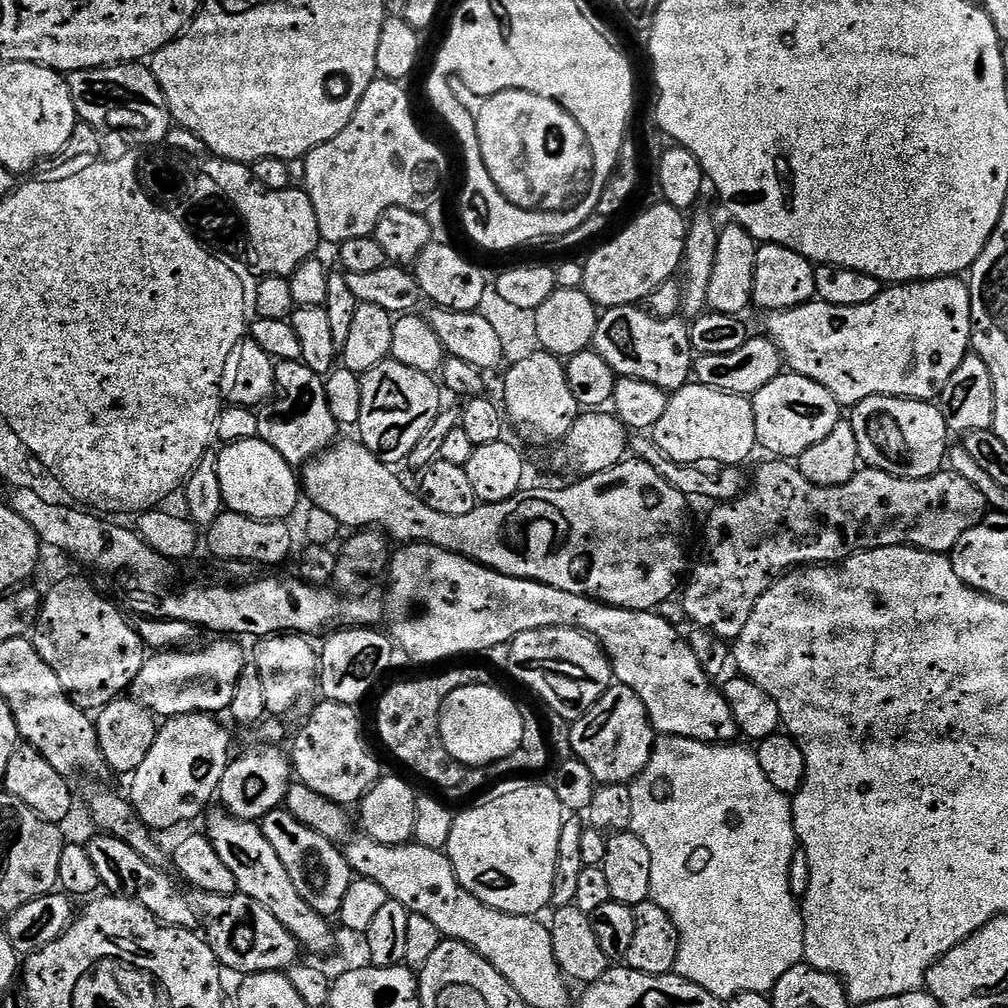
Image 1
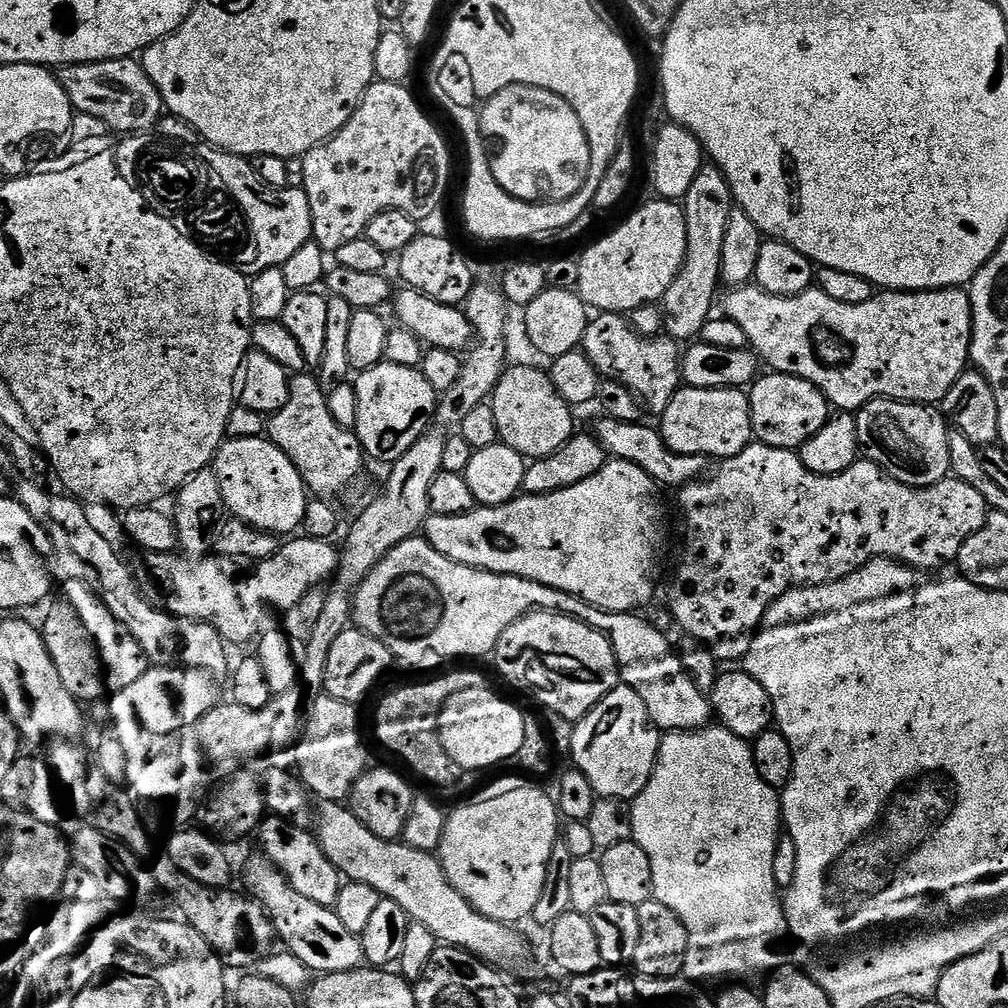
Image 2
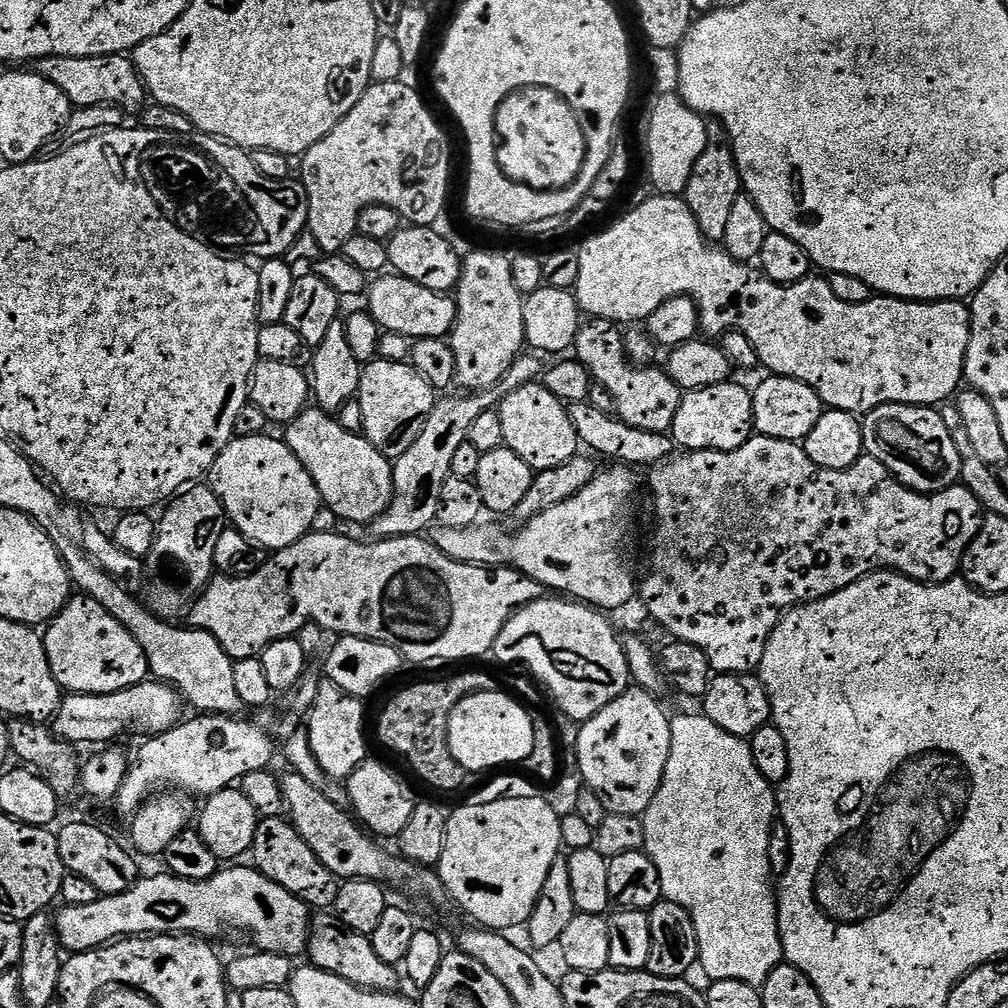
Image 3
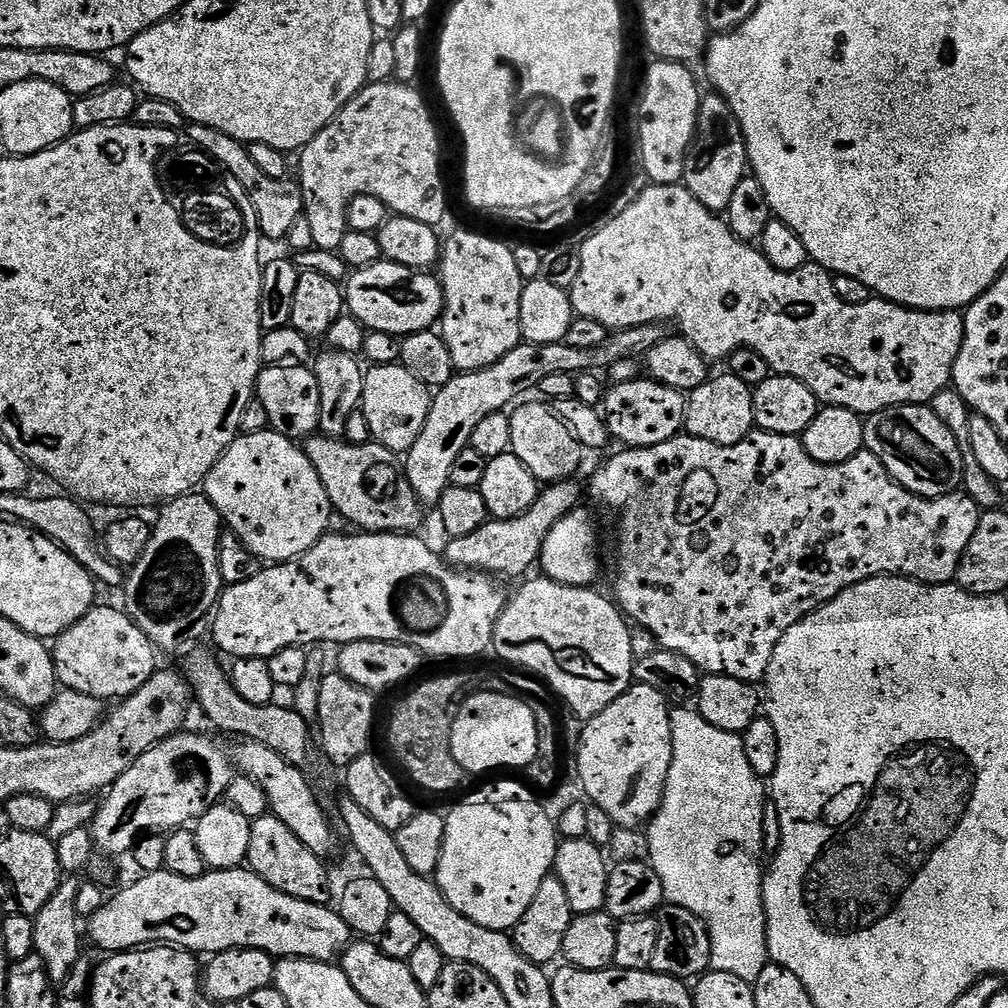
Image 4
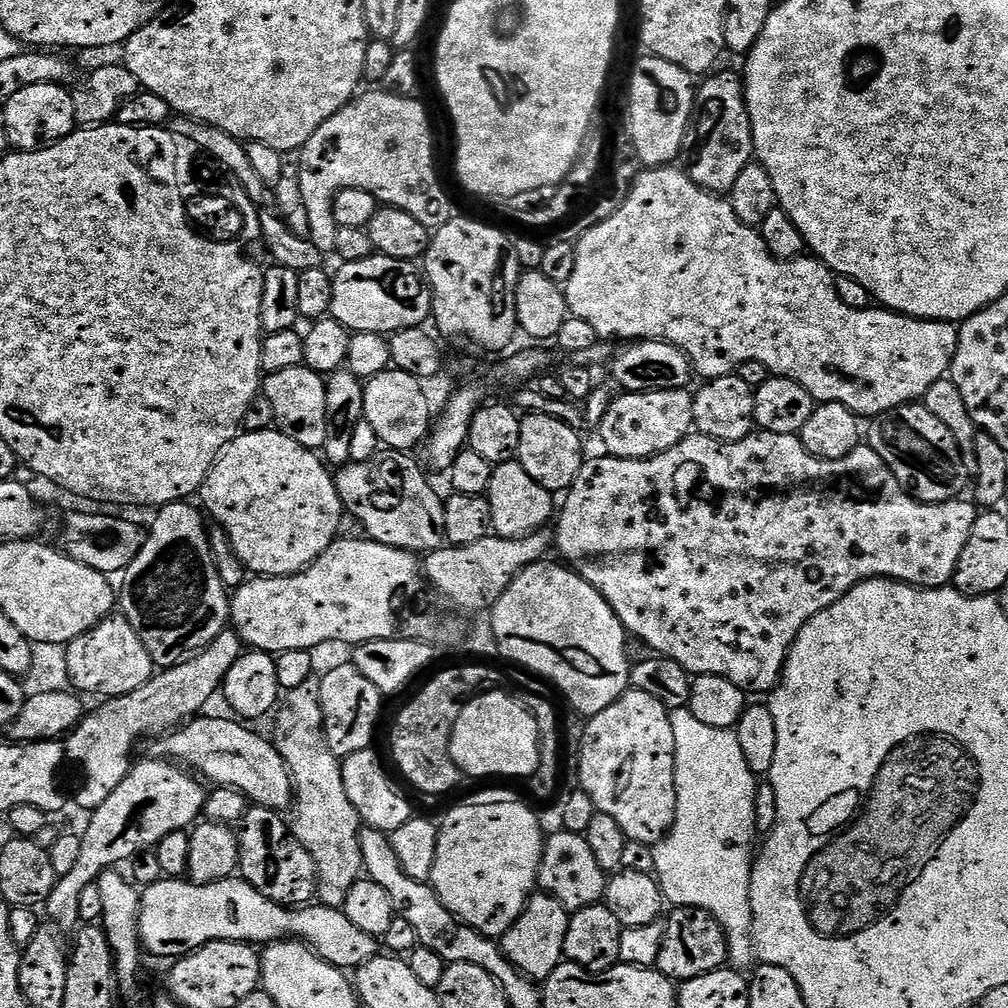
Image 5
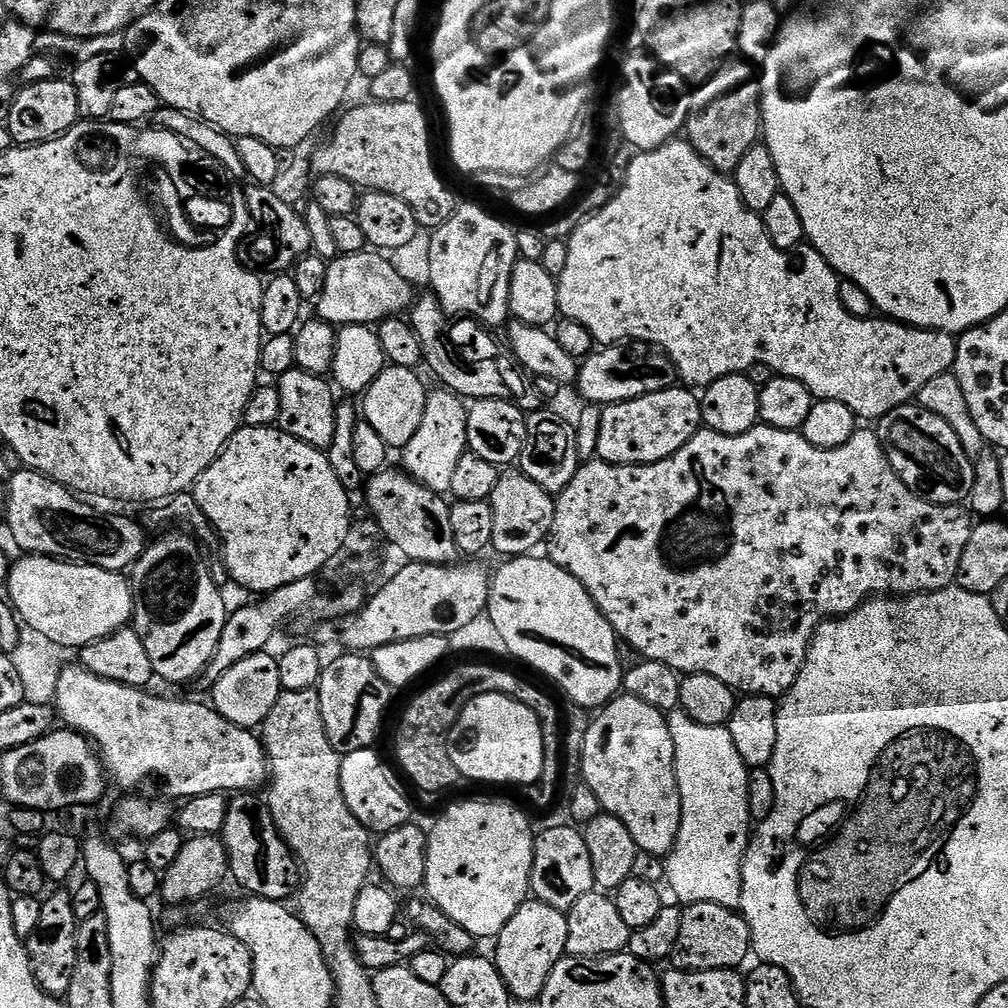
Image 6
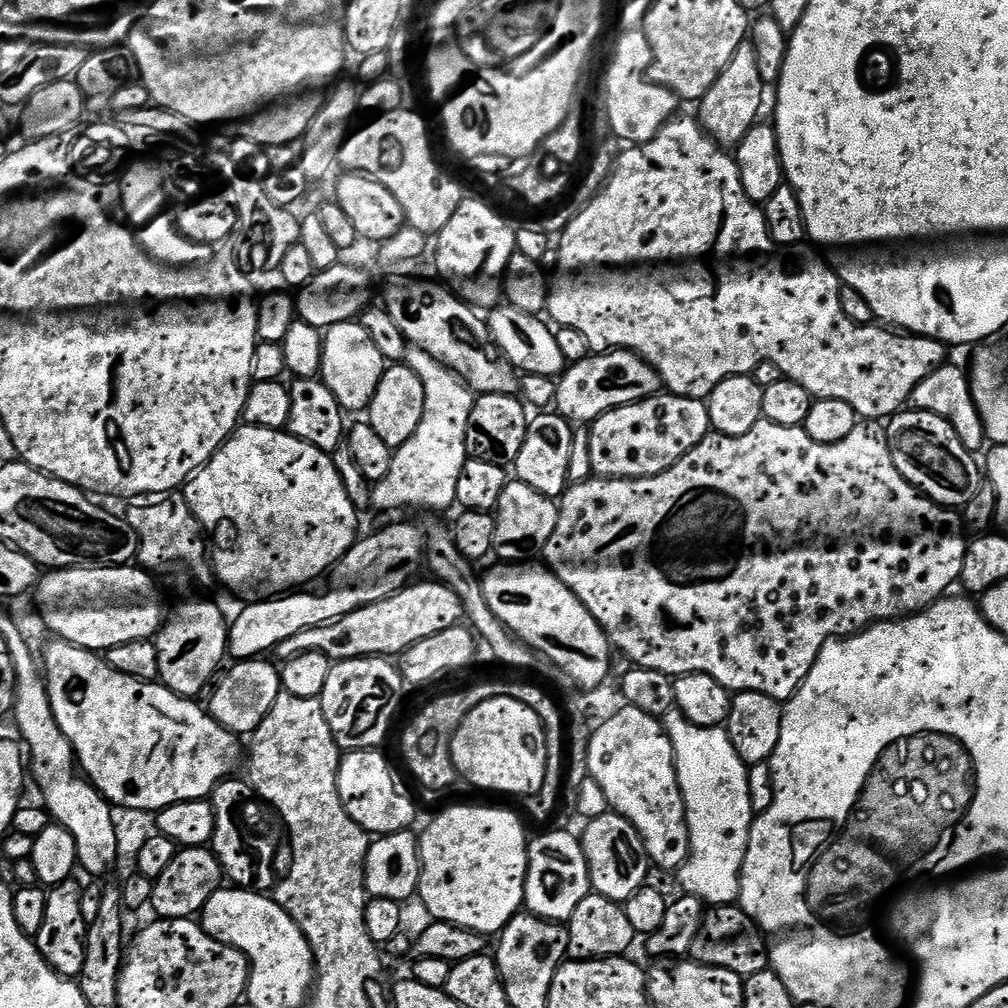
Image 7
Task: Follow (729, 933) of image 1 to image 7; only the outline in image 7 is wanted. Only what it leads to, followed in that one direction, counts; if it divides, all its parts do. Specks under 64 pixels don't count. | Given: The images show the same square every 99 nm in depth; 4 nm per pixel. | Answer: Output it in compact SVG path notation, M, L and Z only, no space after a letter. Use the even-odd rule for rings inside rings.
M679 710L665 714L662 723L676 755L676 773L690 838L688 857L678 870L679 887L708 906L735 905L740 898L740 871L754 819L748 785L749 765L734 750L723 727L694 726Z

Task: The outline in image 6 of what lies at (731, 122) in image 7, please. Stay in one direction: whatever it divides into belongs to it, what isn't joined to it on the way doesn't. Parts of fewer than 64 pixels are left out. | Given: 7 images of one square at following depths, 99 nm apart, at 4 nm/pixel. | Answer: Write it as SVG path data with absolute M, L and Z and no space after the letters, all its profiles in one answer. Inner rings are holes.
M740 58L725 62L709 80L691 93L691 98L688 120L683 130L688 144L706 163L714 166L714 170L735 173L738 162L742 162L745 154L762 136L757 69Z

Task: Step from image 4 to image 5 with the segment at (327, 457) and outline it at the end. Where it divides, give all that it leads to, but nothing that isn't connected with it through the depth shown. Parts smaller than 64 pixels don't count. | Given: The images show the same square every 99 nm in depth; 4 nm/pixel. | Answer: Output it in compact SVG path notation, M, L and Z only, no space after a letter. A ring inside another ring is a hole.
M384 450L366 462L343 465L334 479L345 513L368 531L367 539L413 554L427 554L445 547L444 500L432 489L412 454Z

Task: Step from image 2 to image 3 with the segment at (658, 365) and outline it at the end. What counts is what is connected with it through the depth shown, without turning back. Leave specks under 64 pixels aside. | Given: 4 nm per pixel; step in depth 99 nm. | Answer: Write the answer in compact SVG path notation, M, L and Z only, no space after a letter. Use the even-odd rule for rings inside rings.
M592 318L581 323L574 345L574 356L586 366L595 383L610 390L610 398L614 398L616 407L615 415L626 422L626 426L634 430L671 433L674 414L678 414L681 388L672 381L663 367L634 367L628 361L621 329L611 320Z

